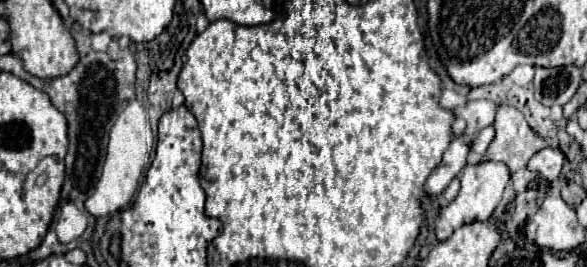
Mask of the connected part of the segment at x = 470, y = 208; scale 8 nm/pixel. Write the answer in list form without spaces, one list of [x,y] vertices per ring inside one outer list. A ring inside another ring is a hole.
[[[484,161],[484,163],[476,163],[476,165],[468,165],[462,169],[462,177],[460,177],[460,193],[456,195],[456,199],[446,205],[444,209],[440,209],[438,217],[434,219],[434,233],[438,241],[446,241],[458,227],[466,225],[466,223],[474,223],[474,221],[488,221],[490,215],[494,213],[496,205],[500,203],[504,189],[510,181],[510,171],[504,163],[494,163],[494,161]]]

